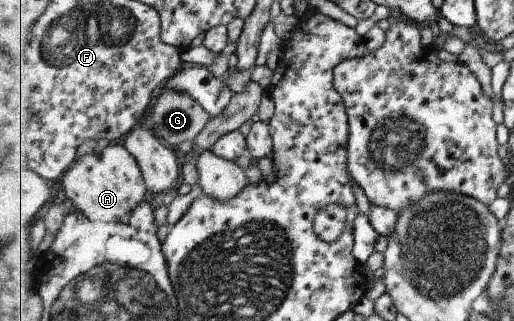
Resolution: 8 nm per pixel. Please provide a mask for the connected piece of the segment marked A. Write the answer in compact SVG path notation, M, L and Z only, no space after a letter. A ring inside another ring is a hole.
M110 144L100 151L93 151L88 156L80 156L77 162L66 170L65 177L61 180L65 194L72 205L92 222L122 222L122 218L129 217L144 202L143 198L149 192L137 159L122 144Z

